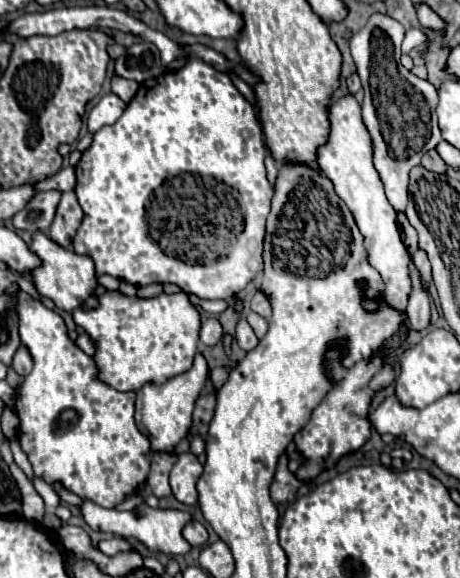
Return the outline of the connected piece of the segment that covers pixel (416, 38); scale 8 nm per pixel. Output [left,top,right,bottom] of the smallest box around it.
[401,28,428,52]

